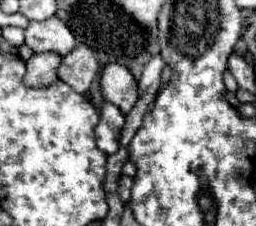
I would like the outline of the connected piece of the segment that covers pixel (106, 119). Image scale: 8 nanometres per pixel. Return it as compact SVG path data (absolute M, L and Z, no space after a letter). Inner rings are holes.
M105 102L101 108L101 120L95 126L95 136L97 136L99 150L103 150L107 156L119 150L119 138L121 138L123 126L125 126L125 116L121 114L121 110Z

